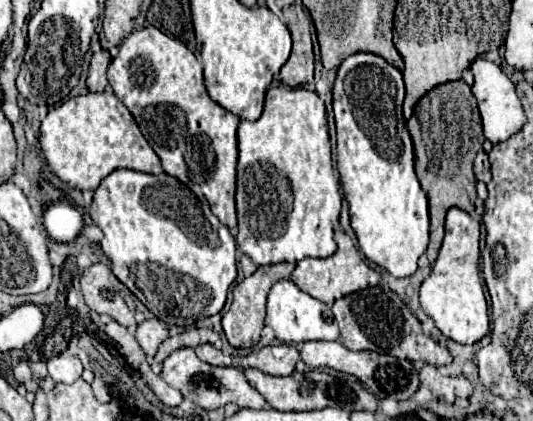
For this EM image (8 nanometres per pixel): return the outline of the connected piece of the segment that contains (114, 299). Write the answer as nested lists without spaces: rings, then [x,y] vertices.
[[[92,264],[82,272],[80,278],[82,294],[90,310],[98,314],[108,314],[122,326],[136,326],[134,312],[126,306],[124,298],[114,292],[110,284],[110,268],[106,264]]]

